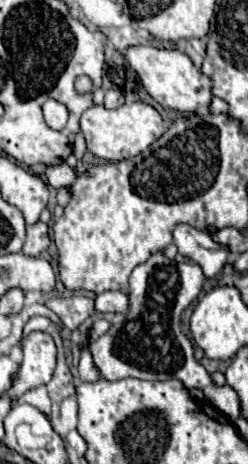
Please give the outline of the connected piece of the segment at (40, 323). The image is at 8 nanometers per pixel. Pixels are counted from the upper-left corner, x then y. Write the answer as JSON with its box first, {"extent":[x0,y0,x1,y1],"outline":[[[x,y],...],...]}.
{"extent":[24,318,52,336],"outline":[[[32,318],[28,324],[26,324],[26,328],[24,328],[24,336],[26,334],[30,334],[30,332],[34,332],[34,330],[48,330],[52,326],[52,322],[50,320],[46,320],[46,318]]]}

